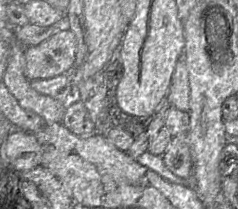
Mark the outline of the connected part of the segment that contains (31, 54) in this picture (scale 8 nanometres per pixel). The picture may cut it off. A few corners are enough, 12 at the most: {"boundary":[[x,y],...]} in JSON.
{"boundary":[[70,29],[25,46],[31,81],[70,72],[76,47]]}

